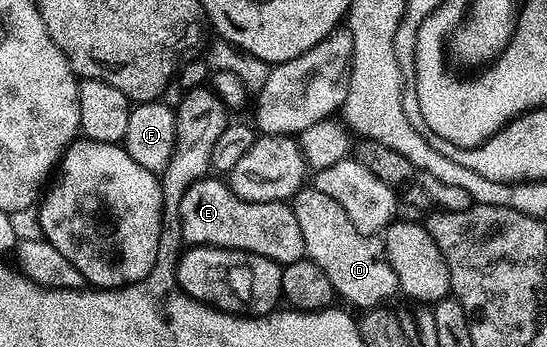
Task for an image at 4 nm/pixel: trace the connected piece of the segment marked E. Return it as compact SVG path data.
M205 178L195 180L186 190L180 203L182 234L188 246L211 246L213 248L237 248L243 252L253 252L265 256L283 266L295 260L305 259L306 253L302 242L302 229L298 227L298 218L294 218L291 203L271 200L270 202L250 202L232 192L227 183Z

